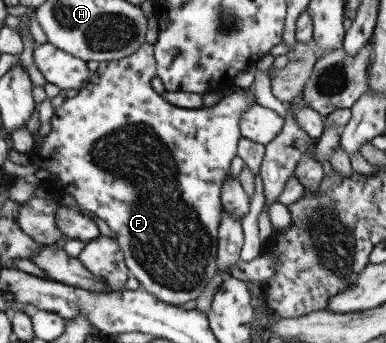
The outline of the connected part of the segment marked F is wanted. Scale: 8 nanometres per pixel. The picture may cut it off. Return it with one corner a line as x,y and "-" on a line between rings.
145,42
130,56
98,63
98,68
91,72
88,78
88,84
79,89
74,97
64,99
62,104
53,110
51,121
49,122
51,126
46,136
32,134
34,147
28,153
27,162
34,163
38,168
48,172
49,180
46,180
42,186
57,191
59,194
66,192
66,194
72,196
80,208
92,212
96,218
104,220
106,226
109,226
110,230
114,232
114,239
123,252
126,269
138,281
140,284
139,288
162,303
179,307
189,300
198,298
206,284
212,278
215,278
216,261
218,259
216,257
217,228
221,217
220,187
223,178
228,173
230,160
237,154
237,142
241,137
239,133
241,112
252,106
255,101
254,98
251,98
252,92
248,88
244,88
223,96
212,107
178,108
176,105
170,104
162,95
157,94
150,87
149,79
152,77
156,77
153,45
148,45

